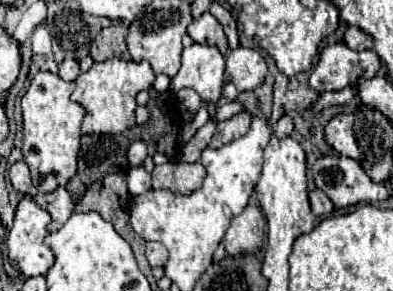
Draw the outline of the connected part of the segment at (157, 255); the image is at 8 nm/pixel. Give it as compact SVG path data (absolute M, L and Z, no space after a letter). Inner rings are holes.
M147 243L145 247L145 255L147 255L147 261L151 267L163 267L165 261L167 261L167 249L165 245L161 243Z

